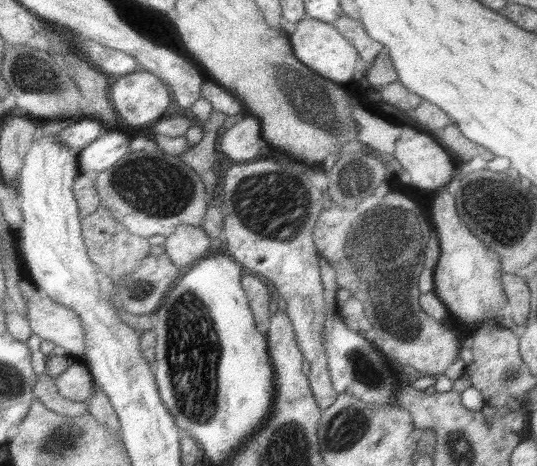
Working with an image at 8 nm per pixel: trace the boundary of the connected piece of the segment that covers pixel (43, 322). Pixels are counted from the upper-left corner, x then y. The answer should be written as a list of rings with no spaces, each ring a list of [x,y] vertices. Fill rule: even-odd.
[[[19,279],[17,287],[25,301],[31,331],[41,339],[51,341],[53,345],[63,347],[65,353],[75,361],[83,361],[85,333],[81,331],[79,317],[73,315],[73,311],[55,305],[55,301],[51,301],[49,297],[37,295],[39,289],[25,279]]]

